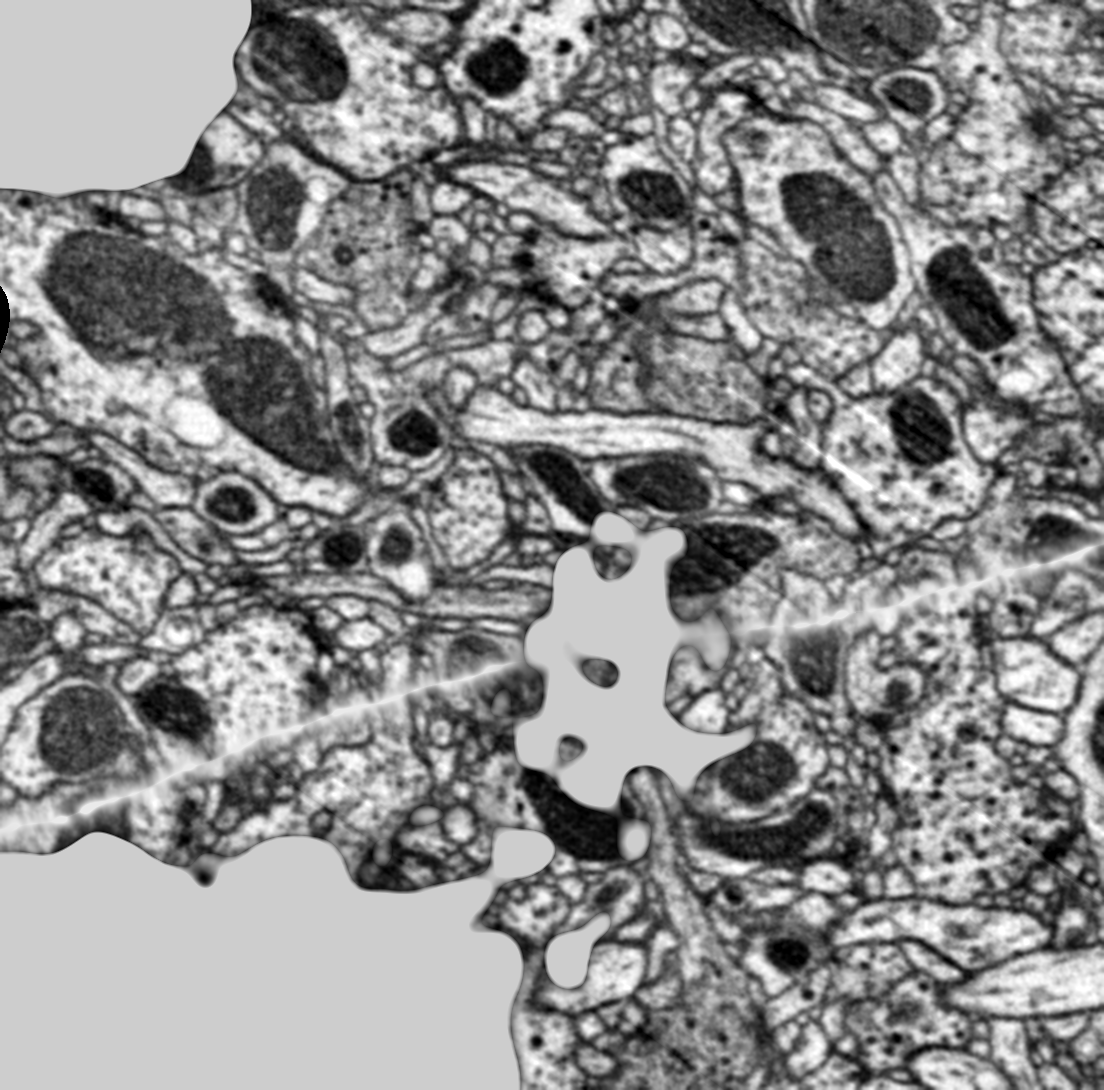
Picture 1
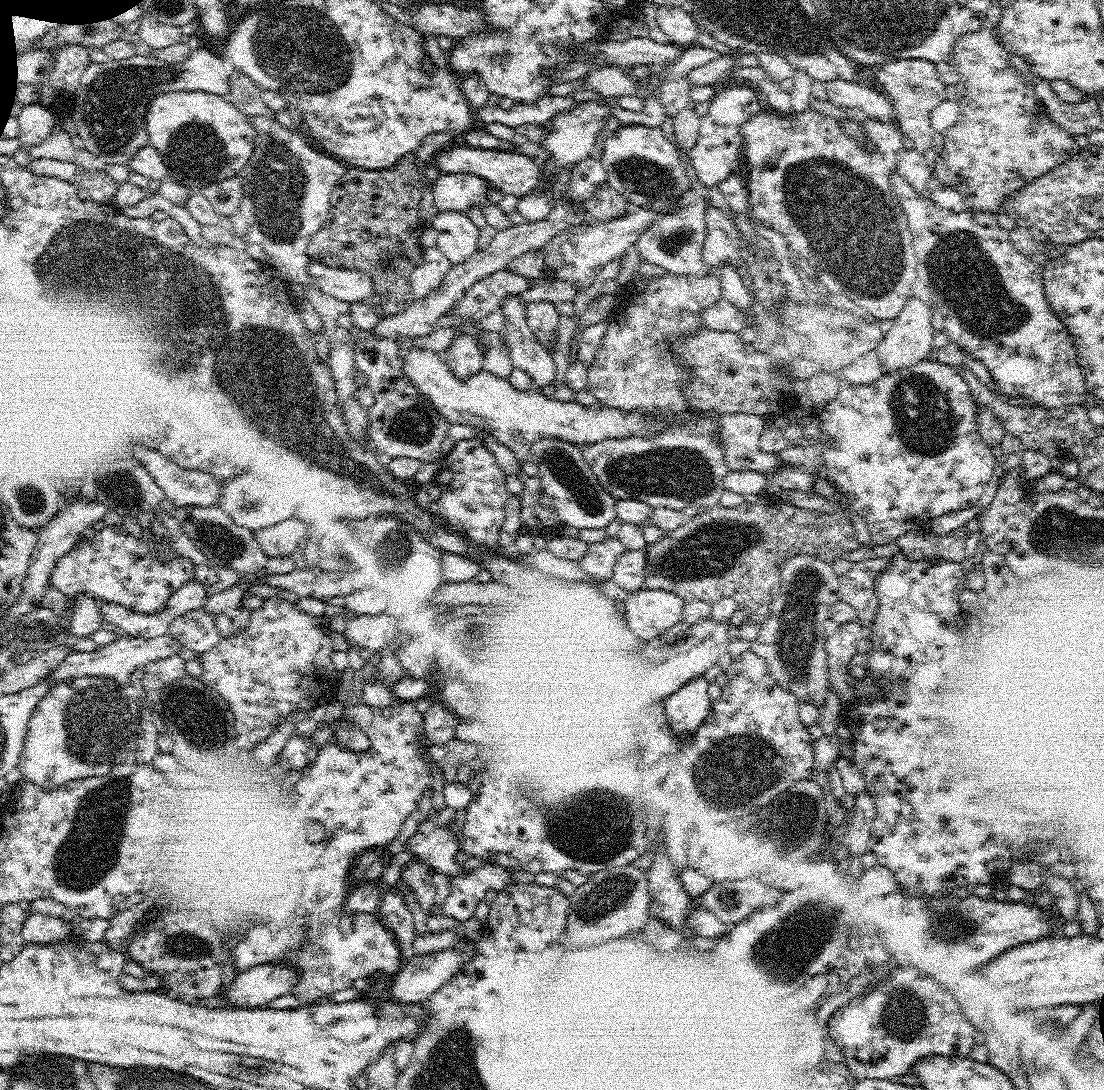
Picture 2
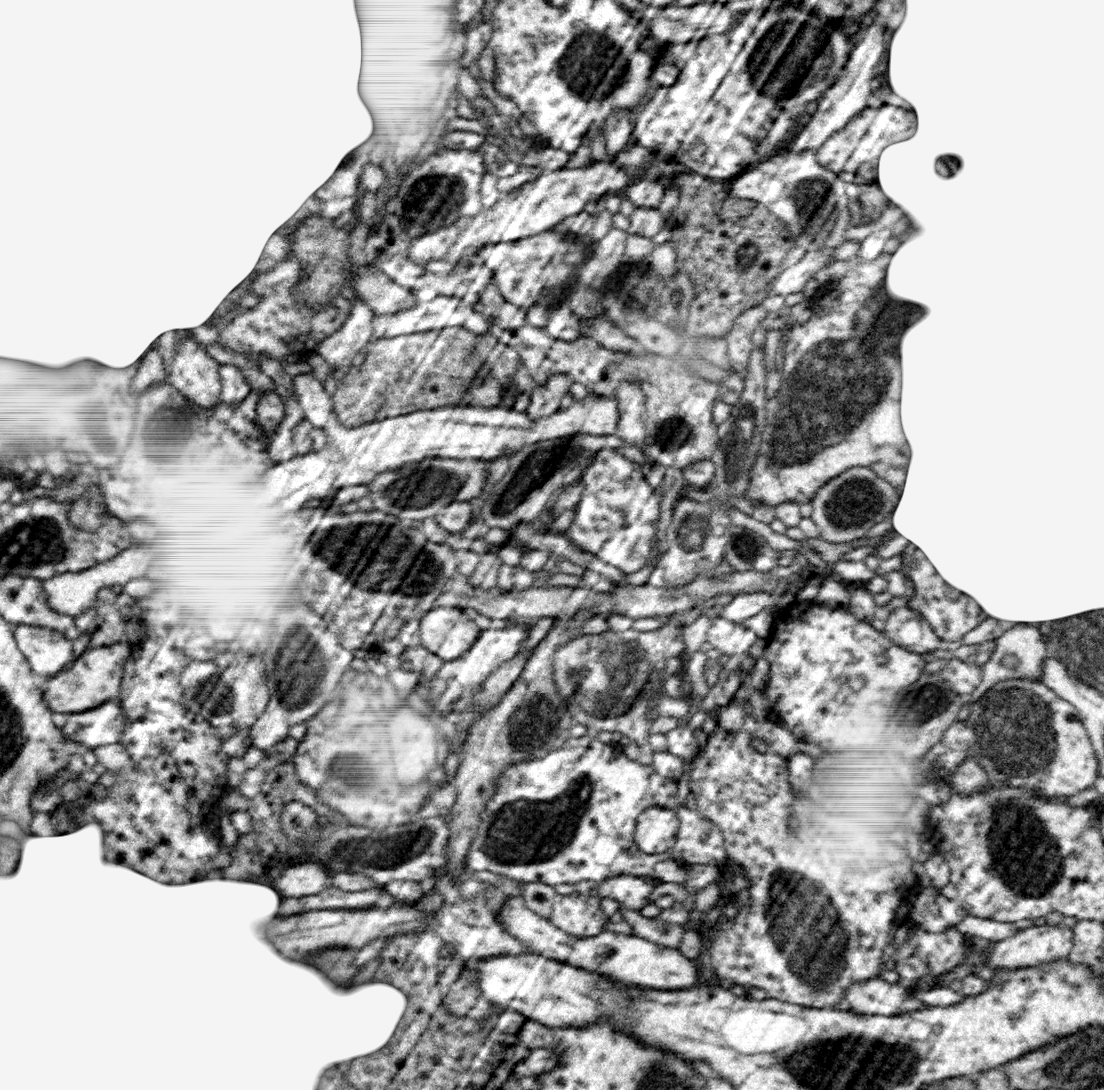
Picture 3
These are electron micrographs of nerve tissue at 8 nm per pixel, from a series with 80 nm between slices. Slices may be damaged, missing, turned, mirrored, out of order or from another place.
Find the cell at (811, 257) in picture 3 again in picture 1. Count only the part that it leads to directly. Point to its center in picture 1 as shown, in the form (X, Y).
(304, 281)

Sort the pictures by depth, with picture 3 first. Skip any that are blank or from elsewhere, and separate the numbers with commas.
3, 1, 2

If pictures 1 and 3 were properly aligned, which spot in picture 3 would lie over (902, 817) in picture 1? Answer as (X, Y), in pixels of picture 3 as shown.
(213, 820)

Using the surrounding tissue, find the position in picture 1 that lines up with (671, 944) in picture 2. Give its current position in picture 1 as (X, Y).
(676, 936)

